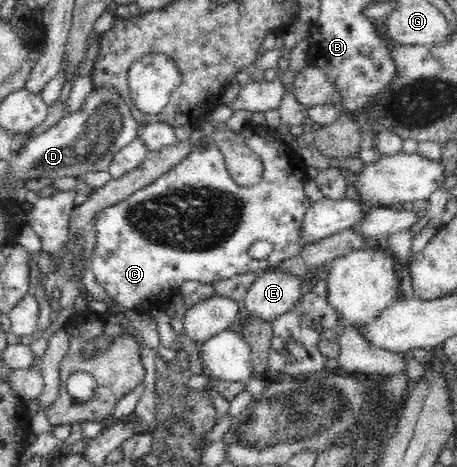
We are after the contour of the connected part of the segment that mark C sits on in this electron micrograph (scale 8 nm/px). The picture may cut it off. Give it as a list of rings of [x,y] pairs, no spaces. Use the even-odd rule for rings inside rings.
[[[248,125],[242,128],[238,134],[239,142],[245,142],[248,148],[251,148],[251,150],[254,150],[256,154],[260,156],[263,163],[262,179],[255,186],[244,187],[236,184],[226,168],[226,162],[220,150],[214,145],[203,145],[202,147],[196,148],[193,152],[190,152],[188,157],[183,159],[179,164],[176,164],[172,170],[166,172],[166,174],[162,174],[156,182],[148,184],[146,188],[134,192],[132,196],[129,196],[129,198],[126,198],[124,201],[105,208],[96,214],[93,224],[94,229],[96,229],[97,240],[95,242],[96,248],[92,256],[92,273],[95,274],[96,282],[104,288],[113,302],[119,306],[133,310],[138,314],[148,313],[152,311],[154,306],[162,306],[162,304],[166,302],[164,296],[170,296],[176,288],[179,288],[185,282],[196,280],[196,282],[202,282],[202,284],[211,284],[216,280],[232,278],[246,273],[258,273],[260,271],[266,271],[267,269],[272,270],[278,264],[284,263],[289,259],[297,258],[307,248],[309,244],[306,244],[306,241],[302,241],[300,230],[302,230],[302,222],[304,222],[306,210],[310,208],[310,204],[313,202],[308,199],[304,189],[308,176],[302,158],[286,143],[286,140],[280,138],[280,134],[272,127],[262,128],[262,126]],[[258,240],[271,242],[274,247],[270,256],[264,258],[264,260],[256,260],[256,258],[252,258],[252,256],[248,254],[250,246],[252,246],[254,242],[258,242]]]

